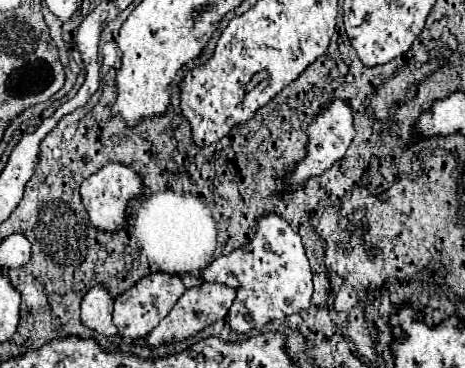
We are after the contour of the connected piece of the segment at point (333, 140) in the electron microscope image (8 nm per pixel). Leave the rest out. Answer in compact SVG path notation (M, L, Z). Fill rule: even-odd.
M331 99L327 101L317 115L313 115L313 121L307 125L307 155L297 161L285 175L283 183L287 185L287 191L297 191L303 187L311 177L323 175L327 169L331 169L349 149L353 137L355 137L355 127L353 127L353 109L345 99Z

